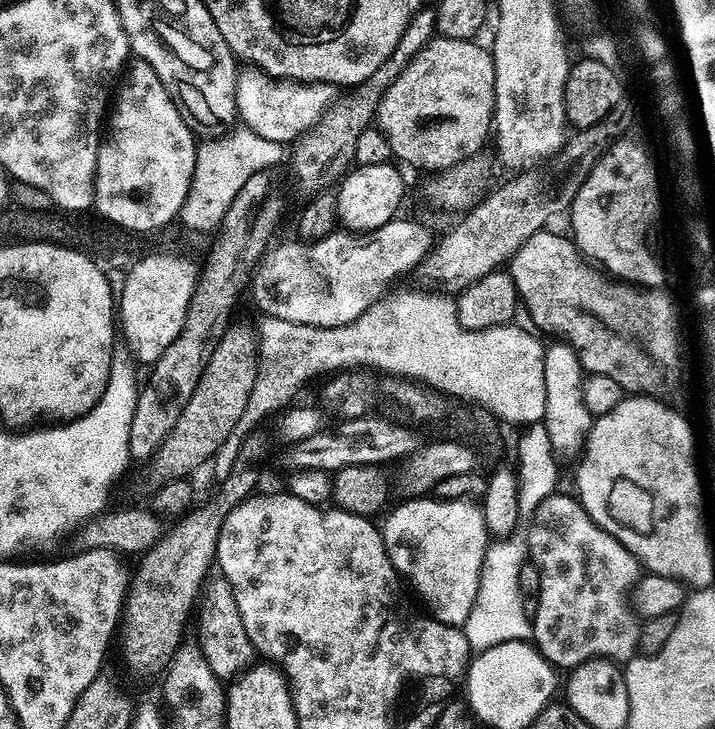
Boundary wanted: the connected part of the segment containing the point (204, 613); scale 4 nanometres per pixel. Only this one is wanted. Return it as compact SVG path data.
M212 574L204 581L194 612L194 628L195 624L195 643L206 658L206 666L214 670L219 680L231 681L253 663L254 649L246 635L246 626L242 626L242 614L238 614L238 602L234 602L234 590L230 590L230 582L226 582L224 576Z

